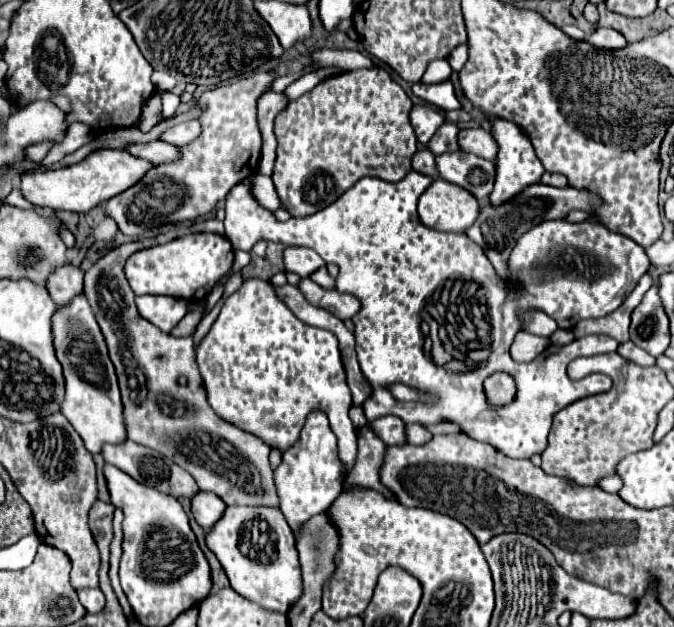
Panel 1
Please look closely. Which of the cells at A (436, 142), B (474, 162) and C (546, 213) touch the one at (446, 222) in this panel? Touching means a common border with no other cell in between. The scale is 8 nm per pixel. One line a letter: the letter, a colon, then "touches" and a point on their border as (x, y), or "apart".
A: apart
B: touches (462, 188)
C: touches (476, 218)

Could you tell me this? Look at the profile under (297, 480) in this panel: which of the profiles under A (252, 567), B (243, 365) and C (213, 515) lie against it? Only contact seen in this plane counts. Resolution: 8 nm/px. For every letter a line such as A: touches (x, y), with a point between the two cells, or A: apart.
A: touches (288, 524)
B: touches (330, 430)
C: apart

